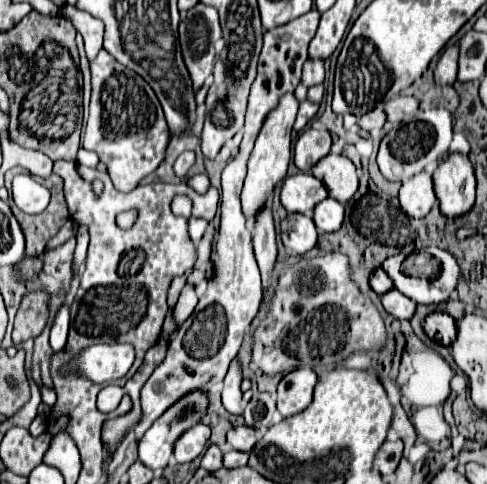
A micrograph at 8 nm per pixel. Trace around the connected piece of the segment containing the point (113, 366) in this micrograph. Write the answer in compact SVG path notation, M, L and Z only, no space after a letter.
M122 343L92 345L80 353L72 369L80 369L94 383L108 383L124 377L134 361L134 349Z

